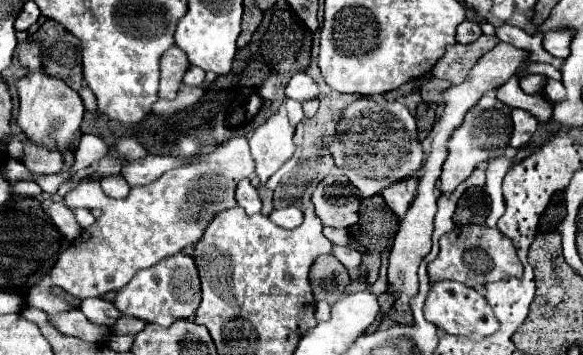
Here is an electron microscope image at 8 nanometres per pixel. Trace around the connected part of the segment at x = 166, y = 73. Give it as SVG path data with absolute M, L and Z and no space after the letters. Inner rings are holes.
M171 46L161 56L161 84L159 84L159 96L161 98L175 98L175 92L183 80L183 74L187 72L189 62L181 48Z

